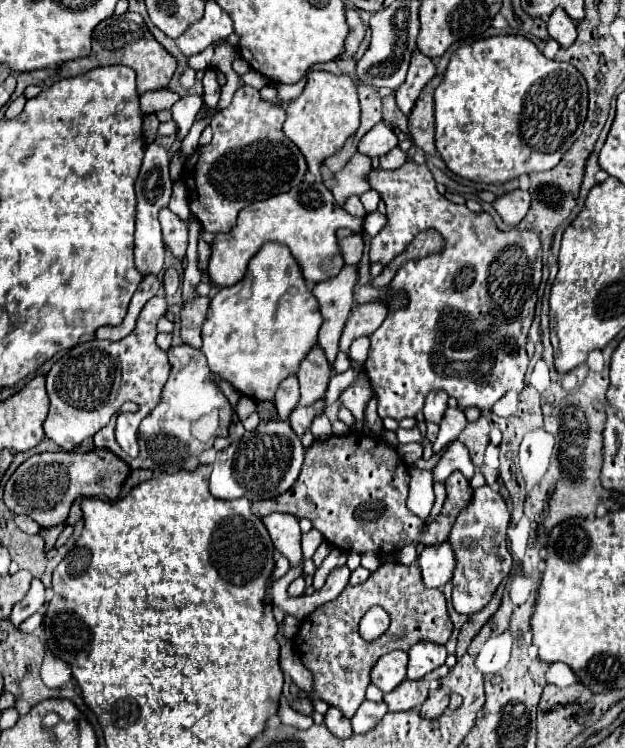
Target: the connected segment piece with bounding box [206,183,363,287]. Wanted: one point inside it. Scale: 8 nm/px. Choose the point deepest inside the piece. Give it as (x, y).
(305, 219)

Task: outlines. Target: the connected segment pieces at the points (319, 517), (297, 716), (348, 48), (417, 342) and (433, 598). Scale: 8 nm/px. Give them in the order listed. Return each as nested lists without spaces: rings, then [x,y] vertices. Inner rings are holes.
[[[352,431],[344,437],[332,435],[326,441],[314,441],[312,449],[306,451],[302,473],[300,473],[298,481],[294,483],[294,487],[290,491],[286,491],[284,495],[278,495],[274,499],[252,503],[252,511],[258,517],[266,517],[270,513],[292,513],[296,517],[306,517],[312,521],[312,525],[324,535],[324,539],[332,547],[336,547],[344,553],[356,551],[362,555],[362,553],[372,551],[378,557],[384,557],[390,553],[398,553],[404,545],[410,545],[412,541],[418,541],[422,545],[442,543],[448,537],[458,513],[470,503],[474,491],[470,489],[466,477],[460,471],[454,471],[450,475],[450,479],[446,479],[446,491],[448,493],[446,493],[442,513],[436,517],[436,521],[432,521],[426,529],[422,529],[424,521],[420,517],[416,517],[412,511],[408,511],[408,507],[406,507],[408,483],[410,483],[408,467],[402,465],[402,459],[396,453],[396,449],[392,449],[392,445],[388,445],[380,437],[370,437],[370,435]]]
[[[280,697],[278,703],[280,703],[280,705],[278,705],[278,717],[280,717],[280,721],[282,721],[284,725],[294,725],[294,727],[300,727],[300,729],[308,729],[308,727],[312,725],[312,719],[310,719],[308,715],[302,715],[302,713],[294,711],[294,709],[288,705],[286,699]]]
[[[348,9],[346,11],[346,21],[348,21],[348,27],[350,27],[350,33],[346,37],[346,43],[344,43],[344,51],[338,59],[348,59],[348,57],[354,57],[354,53],[358,51],[362,39],[364,39],[364,33],[366,33],[366,27],[362,23],[362,19],[358,17],[358,11],[356,9]]]
[[[406,161],[394,171],[372,169],[370,183],[372,189],[382,195],[388,217],[386,227],[372,237],[370,263],[388,265],[406,249],[418,231],[424,229],[436,229],[446,241],[446,249],[440,255],[404,263],[388,285],[396,293],[404,291],[408,295],[408,303],[402,309],[392,309],[386,305],[388,315],[384,323],[370,335],[370,351],[364,371],[370,377],[372,389],[378,397],[378,415],[382,419],[392,417],[396,421],[414,417],[422,411],[426,395],[438,389],[446,391],[448,397],[454,397],[462,411],[468,407],[476,407],[480,413],[492,411],[494,403],[508,391],[520,393],[524,389],[524,373],[528,367],[526,337],[534,319],[536,291],[542,279],[542,245],[538,235],[534,235],[534,231],[520,229],[510,229],[508,233],[500,231],[488,213],[472,213],[466,205],[448,201],[438,193],[436,181],[428,167],[416,165],[414,161]]]
[[[382,563],[366,583],[356,587],[348,585],[334,601],[316,607],[316,611],[300,623],[294,645],[302,663],[314,673],[314,695],[328,705],[336,705],[346,717],[352,717],[364,701],[366,687],[370,685],[370,669],[382,655],[396,649],[408,651],[418,641],[446,645],[450,633],[452,621],[446,611],[446,599],[440,589],[424,587],[418,565]],[[374,605],[388,611],[392,623],[380,639],[368,643],[360,637],[358,623]]]

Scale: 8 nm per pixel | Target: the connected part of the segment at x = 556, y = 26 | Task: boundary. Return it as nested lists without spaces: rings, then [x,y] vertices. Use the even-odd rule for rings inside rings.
[[[556,9],[548,19],[548,35],[560,43],[560,47],[570,47],[576,41],[576,25],[566,15],[564,9]]]

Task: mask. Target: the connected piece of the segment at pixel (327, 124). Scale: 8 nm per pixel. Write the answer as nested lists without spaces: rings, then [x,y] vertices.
[[[308,71],[306,91],[294,99],[294,103],[286,105],[286,121],[284,121],[284,135],[298,145],[302,155],[306,157],[308,169],[314,173],[314,167],[334,155],[346,139],[358,129],[360,125],[360,103],[358,91],[354,81],[348,75],[334,75],[328,71]]]

